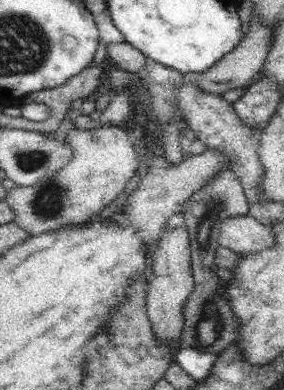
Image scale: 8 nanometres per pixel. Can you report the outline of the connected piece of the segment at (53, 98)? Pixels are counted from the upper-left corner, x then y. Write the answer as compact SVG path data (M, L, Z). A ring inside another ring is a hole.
M103 64L100 68L89 68L89 66L83 71L79 72L77 76L73 76L68 79L67 82L63 84L59 84L58 86L50 89L50 90L40 90L33 91L30 94L26 94L19 98L19 103L42 103L49 108L51 108L51 115L47 121L43 121L42 123L25 123L25 127L23 127L24 131L37 131L38 133L49 133L53 134L57 131L59 125L62 120L66 117L66 113L71 109L72 102L79 98L87 98L88 96L93 95L97 90L100 90L101 87L99 85L99 74L101 73Z

